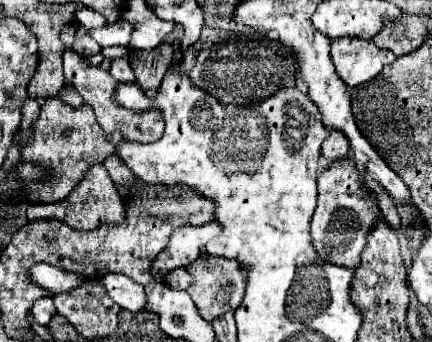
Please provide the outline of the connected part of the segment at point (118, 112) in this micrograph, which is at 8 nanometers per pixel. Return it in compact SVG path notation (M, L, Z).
M67 49L67 53L63 53L63 67L65 67L65 79L79 91L79 95L85 99L85 103L93 107L93 111L97 115L97 123L107 133L121 131L123 139L139 141L139 143L153 143L153 141L159 141L163 137L163 127L165 127L163 117L159 117L159 113L155 113L155 109L151 109L151 111L129 111L125 107L121 107L119 103L115 103L113 101L113 89L117 87L115 77L111 77L109 73L91 65L87 61L87 57L81 57L73 49Z

